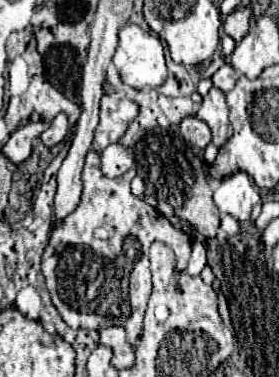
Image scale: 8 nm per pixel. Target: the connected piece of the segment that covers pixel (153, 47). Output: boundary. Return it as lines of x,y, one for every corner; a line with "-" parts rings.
124,25
120,29
120,41
114,53
114,65
120,73
120,79
134,89
160,87
168,77
166,61
164,61
164,47
162,47
160,37
156,33
142,31
138,25

